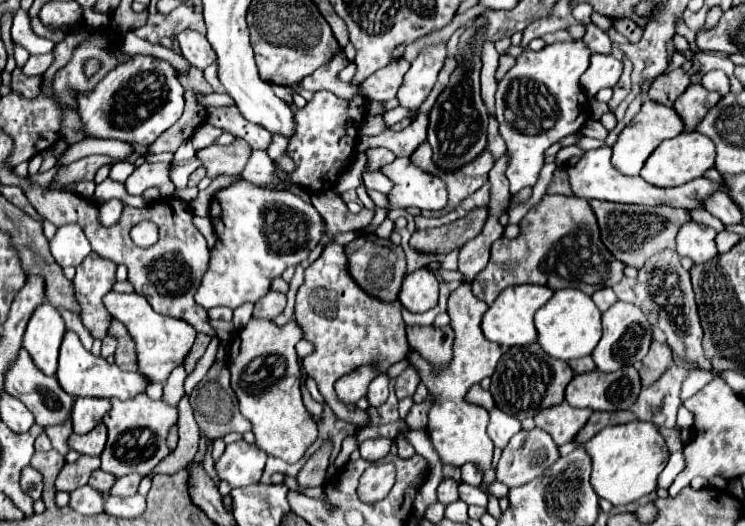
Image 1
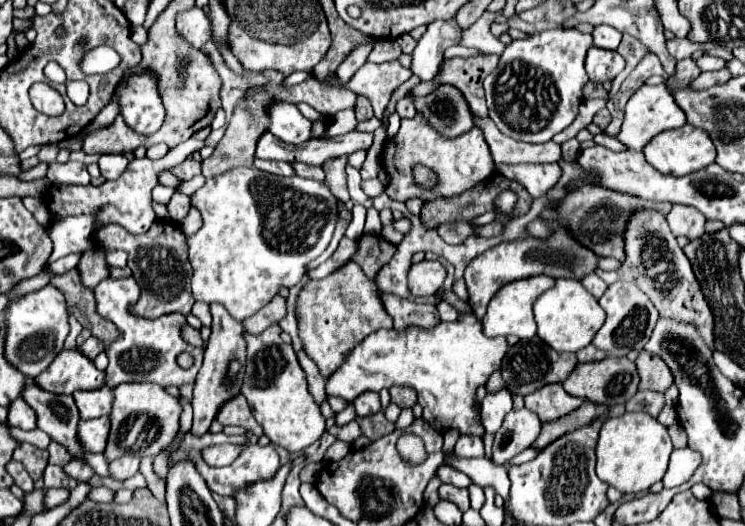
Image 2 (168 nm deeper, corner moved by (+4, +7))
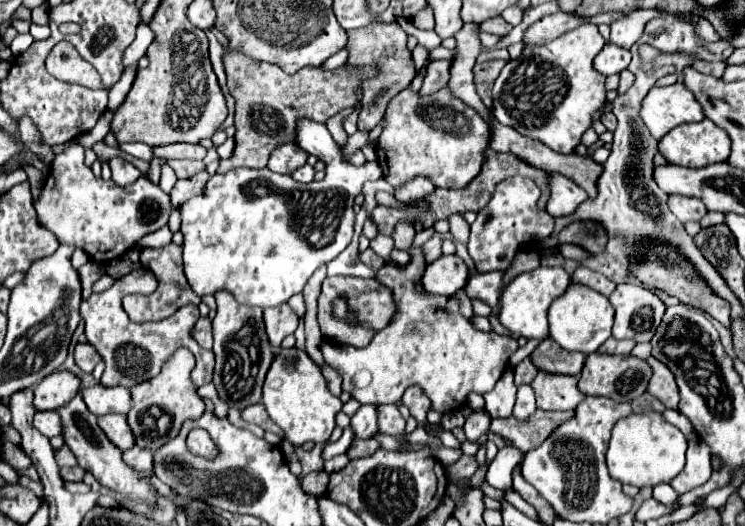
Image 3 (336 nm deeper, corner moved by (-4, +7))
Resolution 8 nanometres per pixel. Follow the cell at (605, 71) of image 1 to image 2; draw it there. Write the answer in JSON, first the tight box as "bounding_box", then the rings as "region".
{"bounding_box":[586,47,624,83],"region":[[[590,47],[586,55],[586,73],[594,83],[612,81],[624,69],[624,59],[616,51]]]}

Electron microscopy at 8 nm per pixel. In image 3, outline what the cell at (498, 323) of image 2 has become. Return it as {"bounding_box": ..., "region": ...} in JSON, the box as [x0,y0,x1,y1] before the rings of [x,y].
{"bounding_box":[500,265,570,339],"region":[[[540,265],[534,271],[518,275],[502,293],[500,297],[500,323],[516,333],[518,337],[524,335],[528,339],[546,337],[548,335],[548,307],[554,299],[558,299],[566,287],[570,285],[570,275],[562,267],[544,267]]]}

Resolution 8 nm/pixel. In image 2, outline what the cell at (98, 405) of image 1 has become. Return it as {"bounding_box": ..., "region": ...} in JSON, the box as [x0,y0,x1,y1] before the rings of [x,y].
{"bounding_box":[74,387,114,419],"region":[[[110,387],[74,393],[74,401],[78,405],[80,419],[94,419],[94,417],[108,415],[112,409],[112,399],[114,399],[114,395],[112,395]]]}

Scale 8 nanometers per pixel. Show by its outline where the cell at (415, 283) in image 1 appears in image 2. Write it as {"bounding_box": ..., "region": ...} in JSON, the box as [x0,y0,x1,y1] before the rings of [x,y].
{"bounding_box":[408,261,444,297],"region":[[[422,261],[408,271],[408,289],[414,297],[434,295],[444,283],[444,267],[438,261]]]}

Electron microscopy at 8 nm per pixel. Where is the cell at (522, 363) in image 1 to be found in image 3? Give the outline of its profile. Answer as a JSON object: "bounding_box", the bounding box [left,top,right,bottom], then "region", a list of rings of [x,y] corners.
{"bounding_box":[532,339,586,375],"region":[[[552,339],[542,341],[542,345],[532,353],[532,361],[538,369],[548,373],[562,373],[562,375],[578,375],[584,367],[586,355],[584,353],[570,353],[564,351]]]}

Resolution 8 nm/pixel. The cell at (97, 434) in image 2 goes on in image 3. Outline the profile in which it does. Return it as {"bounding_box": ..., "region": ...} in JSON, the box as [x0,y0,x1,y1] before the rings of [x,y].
{"bounding_box":[98,413,134,451],"region":[[[120,413],[102,415],[98,417],[98,425],[110,437],[110,441],[122,451],[134,447],[134,433],[130,431],[130,425],[126,423],[126,415],[120,415]]]}

